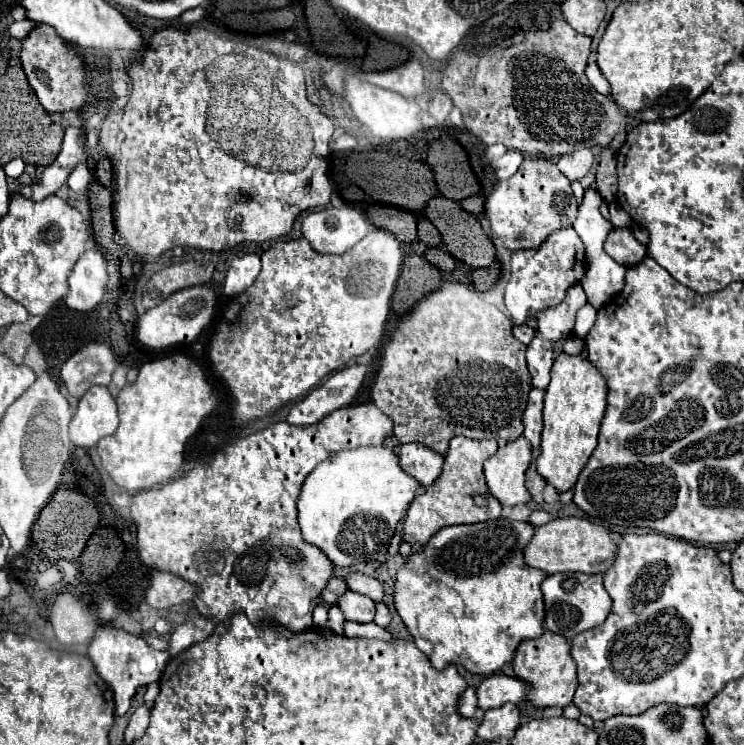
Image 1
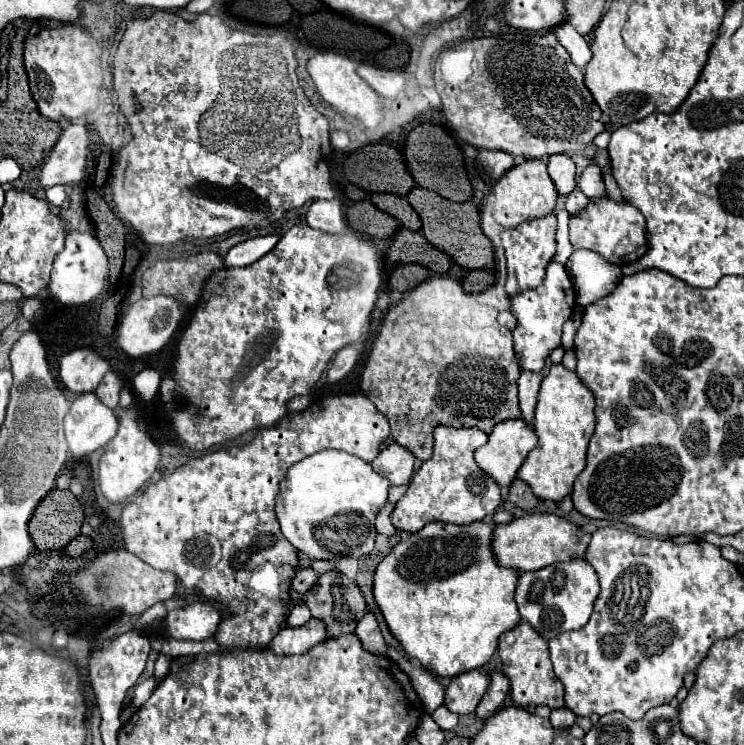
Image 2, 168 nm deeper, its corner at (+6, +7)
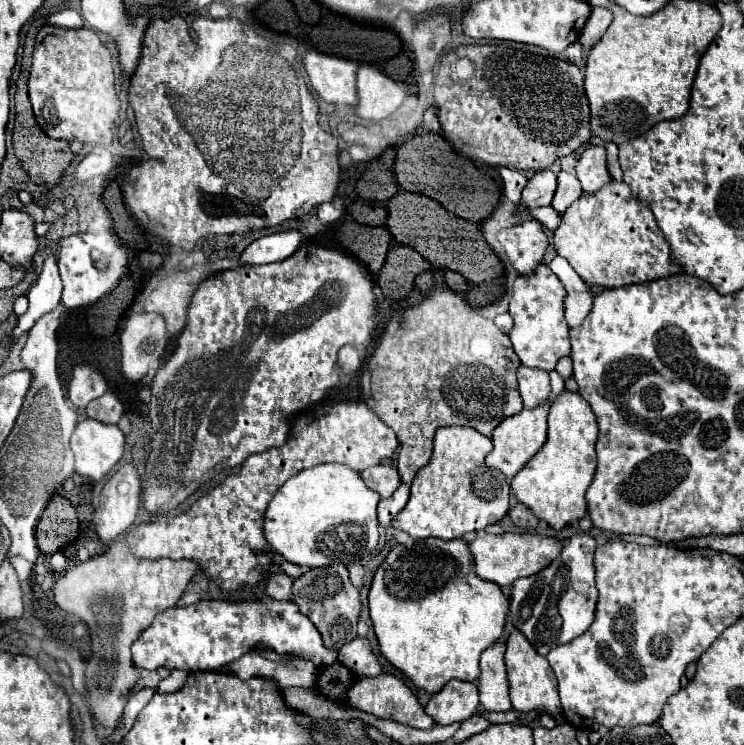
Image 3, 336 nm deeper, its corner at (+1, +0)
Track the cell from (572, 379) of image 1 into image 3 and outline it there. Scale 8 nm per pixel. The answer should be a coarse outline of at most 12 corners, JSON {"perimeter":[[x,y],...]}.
{"perimeter":[[582,395],[552,401],[546,443],[510,481],[556,531],[586,515],[598,425]]}

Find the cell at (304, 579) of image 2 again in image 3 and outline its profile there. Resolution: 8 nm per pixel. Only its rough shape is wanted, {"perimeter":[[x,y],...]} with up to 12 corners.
{"perimeter":[[272,571],[266,593],[274,599],[292,597],[292,577]]}

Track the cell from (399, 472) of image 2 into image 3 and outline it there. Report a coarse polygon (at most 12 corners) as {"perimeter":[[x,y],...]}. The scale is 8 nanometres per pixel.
{"perimeter":[[374,465],[360,477],[382,499],[400,485],[394,465]]}

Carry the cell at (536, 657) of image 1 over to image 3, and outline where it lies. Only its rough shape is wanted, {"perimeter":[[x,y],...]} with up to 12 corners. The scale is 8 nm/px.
{"perimeter":[[518,631],[504,665],[516,711],[562,717],[554,671]]}

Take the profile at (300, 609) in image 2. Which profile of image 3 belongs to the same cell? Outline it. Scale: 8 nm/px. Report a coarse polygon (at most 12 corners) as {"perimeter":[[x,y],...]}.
{"perimeter":[[292,601],[170,607],[136,667],[218,671],[250,649],[334,665]]}

